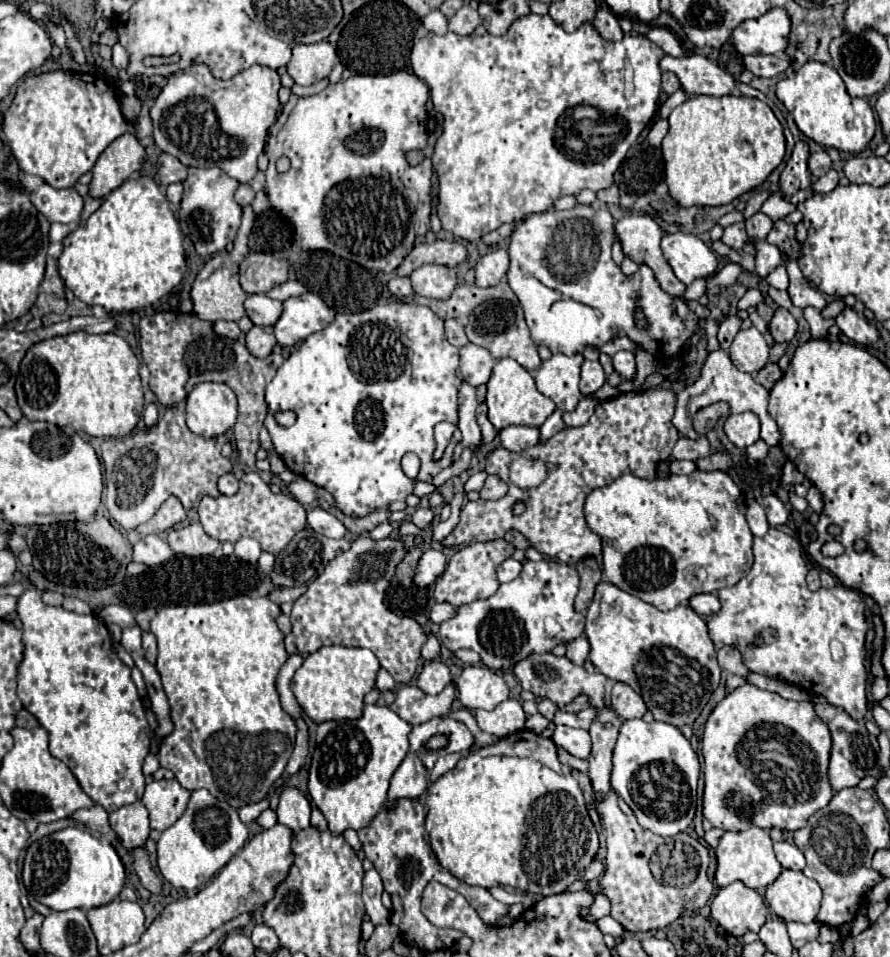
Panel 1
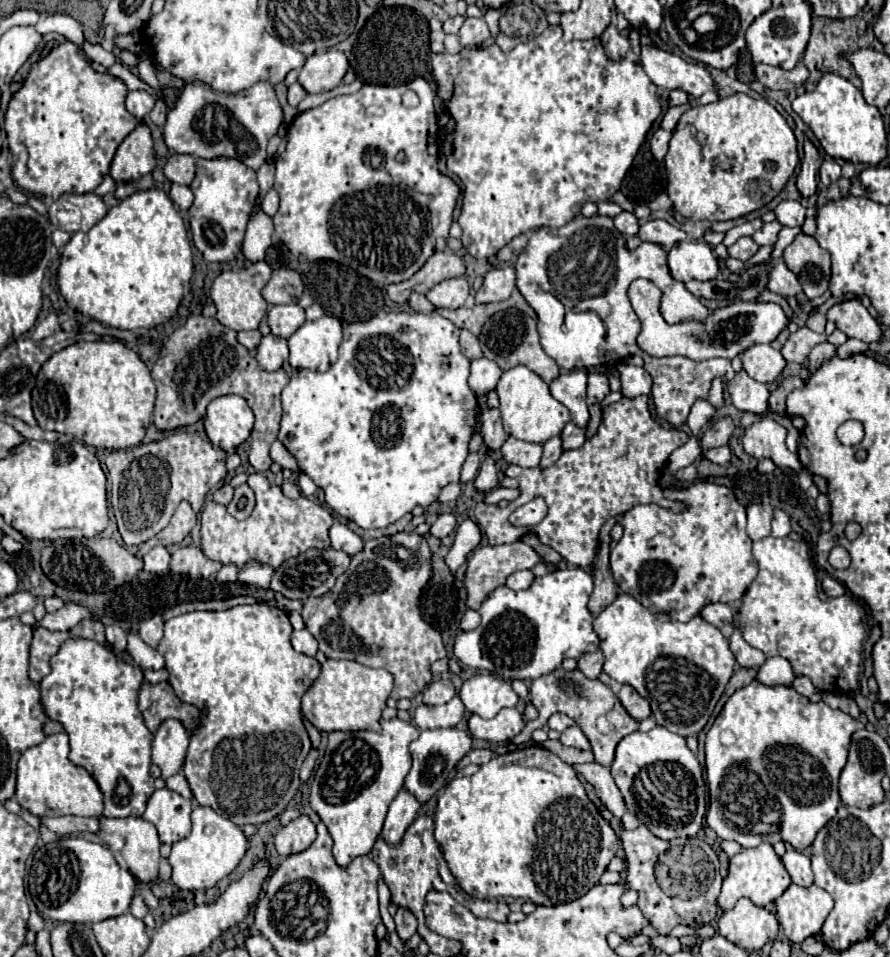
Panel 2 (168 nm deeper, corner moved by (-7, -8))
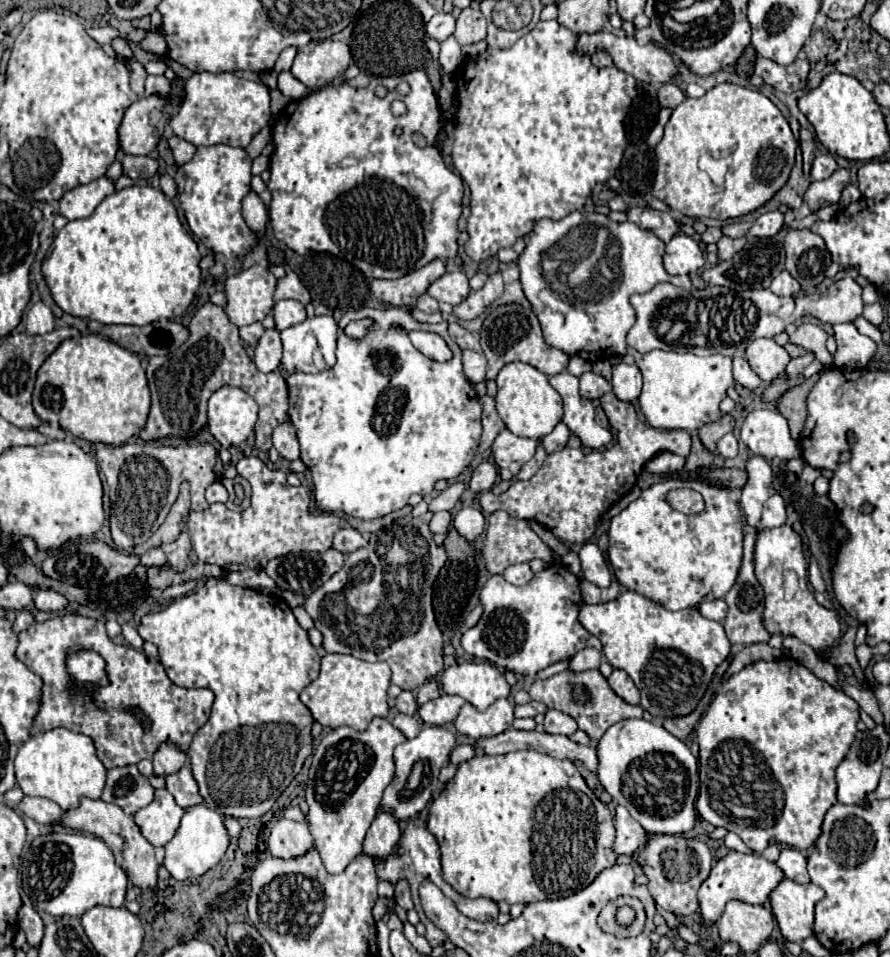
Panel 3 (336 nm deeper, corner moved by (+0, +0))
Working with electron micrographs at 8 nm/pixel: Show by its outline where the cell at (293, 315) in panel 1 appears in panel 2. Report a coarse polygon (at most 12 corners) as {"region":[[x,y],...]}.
{"region":[[306,320],[290,338],[290,364],[324,372],[342,324]]}

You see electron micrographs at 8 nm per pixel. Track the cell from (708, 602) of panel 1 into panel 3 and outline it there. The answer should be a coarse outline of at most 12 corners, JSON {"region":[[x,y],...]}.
{"region":[[723,598],[701,602],[699,612],[723,622],[727,616],[727,604]]}

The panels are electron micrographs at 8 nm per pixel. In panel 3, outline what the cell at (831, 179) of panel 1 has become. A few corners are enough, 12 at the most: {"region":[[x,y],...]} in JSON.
{"region":[[849,172],[811,182],[807,204],[837,204]]}

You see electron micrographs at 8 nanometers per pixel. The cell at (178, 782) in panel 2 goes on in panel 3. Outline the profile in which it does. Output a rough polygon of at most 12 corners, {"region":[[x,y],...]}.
{"region":[[189,762],[167,776],[167,790],[181,808],[203,804]]}

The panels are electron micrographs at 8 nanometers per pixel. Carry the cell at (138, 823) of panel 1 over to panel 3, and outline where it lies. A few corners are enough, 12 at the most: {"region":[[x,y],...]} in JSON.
{"region":[[85,798],[57,824],[113,850],[129,882],[157,886],[159,864],[133,816]]}

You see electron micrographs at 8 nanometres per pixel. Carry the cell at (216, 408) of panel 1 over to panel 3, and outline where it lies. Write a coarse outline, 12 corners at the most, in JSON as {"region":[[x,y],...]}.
{"region":[[241,388],[209,398],[207,428],[221,448],[253,432],[257,404]]}

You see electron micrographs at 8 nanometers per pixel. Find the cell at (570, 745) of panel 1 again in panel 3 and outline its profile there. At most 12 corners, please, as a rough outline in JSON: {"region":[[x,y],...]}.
{"region":[[547,710],[545,732],[571,736],[577,722],[559,710]]}

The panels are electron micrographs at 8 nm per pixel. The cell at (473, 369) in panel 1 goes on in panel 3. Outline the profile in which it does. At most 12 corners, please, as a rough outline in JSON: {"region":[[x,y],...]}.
{"region":[[463,350],[463,372],[473,386],[485,380],[483,354]]}

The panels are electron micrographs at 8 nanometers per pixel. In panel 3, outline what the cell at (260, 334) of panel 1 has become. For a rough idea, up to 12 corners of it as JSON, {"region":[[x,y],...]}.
{"region":[[267,330],[255,348],[255,366],[273,372],[281,364],[279,330]]}

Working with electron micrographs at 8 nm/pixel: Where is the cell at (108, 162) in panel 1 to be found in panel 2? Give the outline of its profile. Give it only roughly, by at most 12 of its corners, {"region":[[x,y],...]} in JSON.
{"region":[[142,122],[118,146],[110,166],[116,184],[156,166],[150,128]]}

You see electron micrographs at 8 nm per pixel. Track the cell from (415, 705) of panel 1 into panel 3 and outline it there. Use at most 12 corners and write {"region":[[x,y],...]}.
{"region":[[441,694],[419,708],[429,726],[457,718],[465,700]]}

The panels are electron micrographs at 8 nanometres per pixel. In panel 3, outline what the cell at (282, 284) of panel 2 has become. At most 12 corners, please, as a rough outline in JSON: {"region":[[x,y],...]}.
{"region":[[293,270],[277,282],[275,300],[309,304],[307,288]]}

